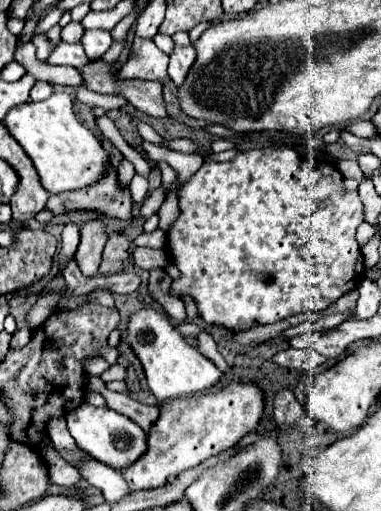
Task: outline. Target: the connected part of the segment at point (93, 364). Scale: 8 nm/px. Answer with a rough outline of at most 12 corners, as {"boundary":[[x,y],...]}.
{"boundary":[[101,357],[87,359],[85,371],[89,375],[101,375],[111,367]]}

